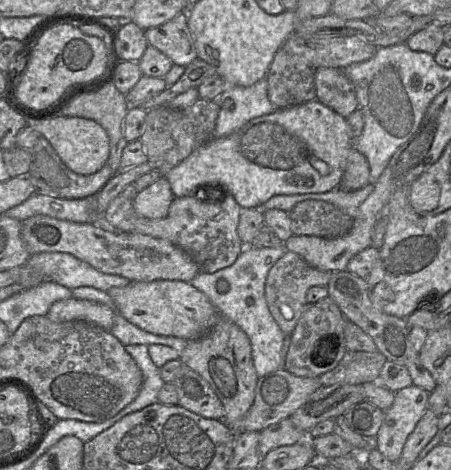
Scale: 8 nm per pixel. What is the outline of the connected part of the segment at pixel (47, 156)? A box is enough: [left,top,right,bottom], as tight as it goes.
[27,135,115,199]

